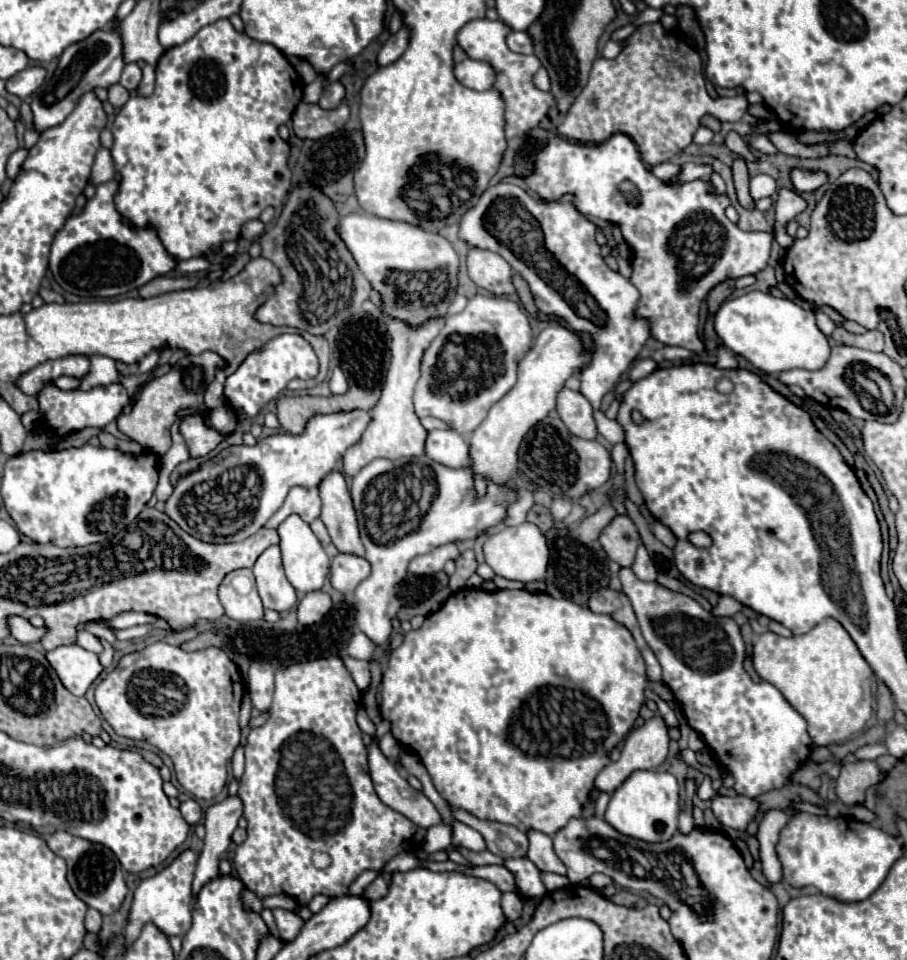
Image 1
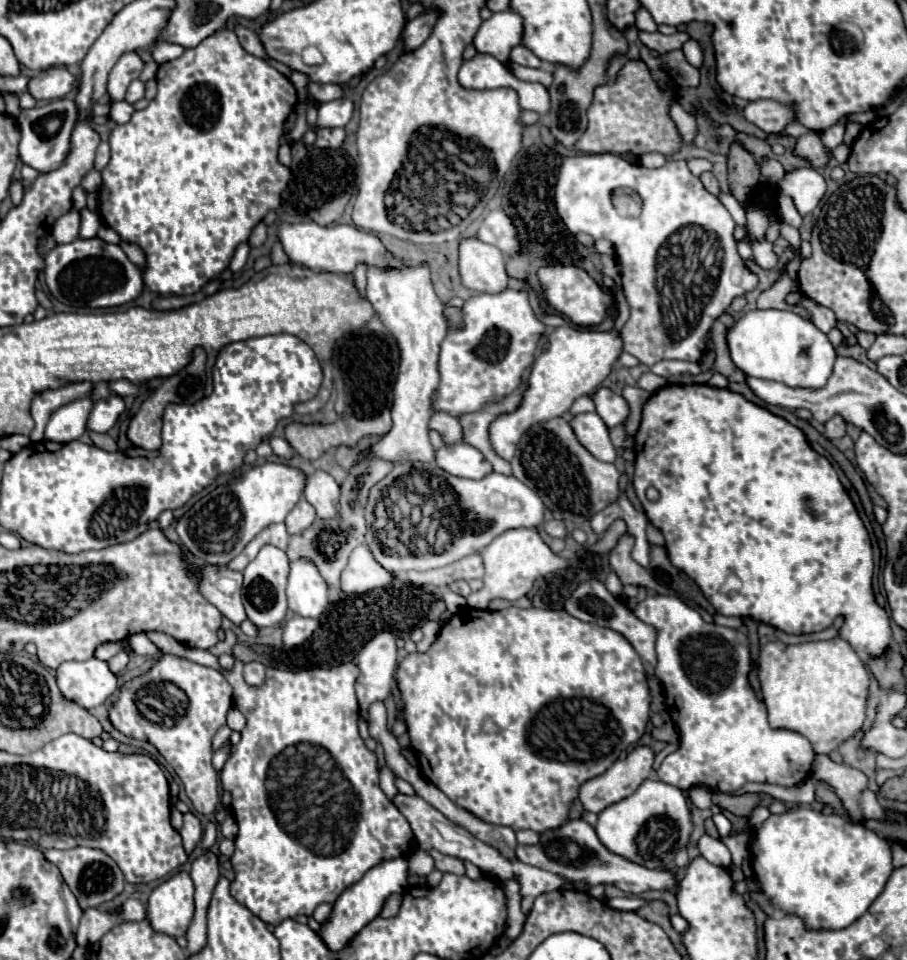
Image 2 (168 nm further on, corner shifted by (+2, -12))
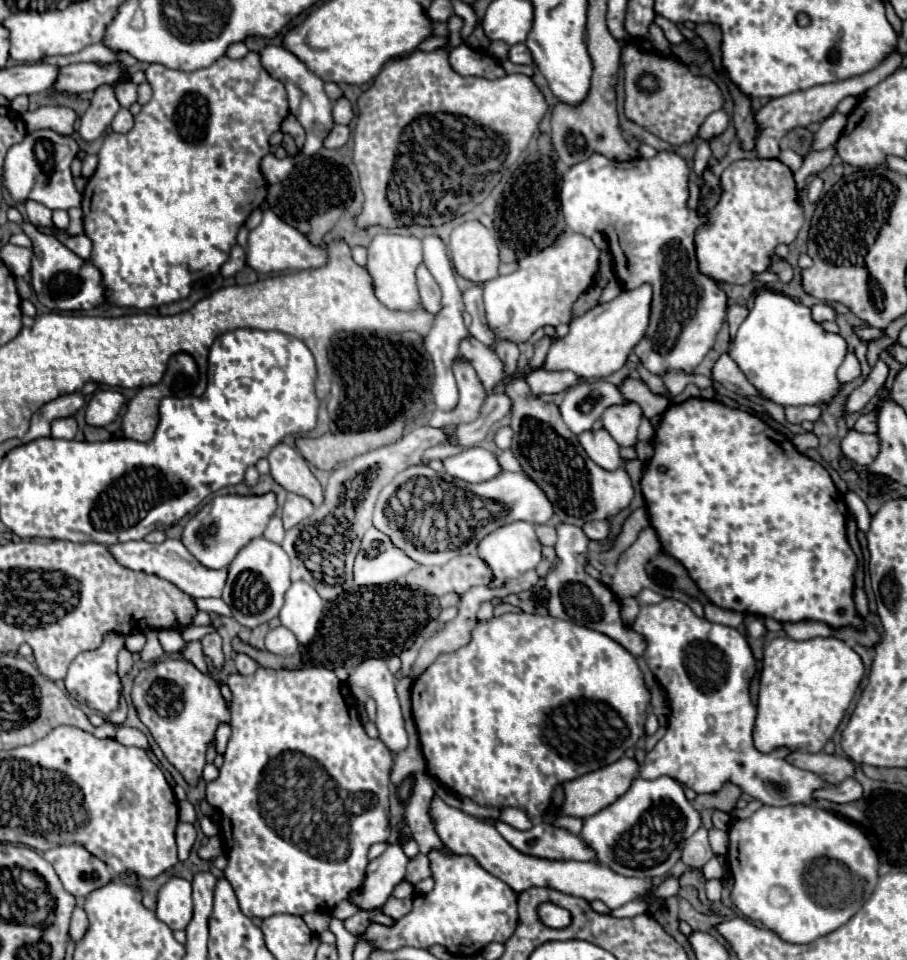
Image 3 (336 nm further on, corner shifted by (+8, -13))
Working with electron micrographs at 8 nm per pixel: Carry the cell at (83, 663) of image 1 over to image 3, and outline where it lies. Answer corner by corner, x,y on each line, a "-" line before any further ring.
110,632
108,638
102,640
100,648
88,650
88,652
82,652
80,656
76,656
68,668
68,676
64,678
68,694
72,698
76,698
78,702
82,702
102,714
114,712
118,708
120,692
122,692
122,682
118,678
118,666
116,666
116,654
122,648
124,648
124,636
120,636
118,632

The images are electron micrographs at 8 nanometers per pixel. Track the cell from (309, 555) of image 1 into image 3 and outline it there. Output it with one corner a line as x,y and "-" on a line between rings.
292,582
286,592
286,602
280,610
280,622
286,626
298,640
300,646
306,646
314,640
318,632
318,622
322,618
324,602
318,592
306,582

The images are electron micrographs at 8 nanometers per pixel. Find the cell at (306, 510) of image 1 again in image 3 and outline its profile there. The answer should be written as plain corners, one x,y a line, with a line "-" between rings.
288,492
286,504
284,504
284,508
282,508
284,528
288,530
288,528
296,526
296,524
298,524
298,522
302,522
304,518
308,518
312,512
314,512
314,504
312,504
308,498

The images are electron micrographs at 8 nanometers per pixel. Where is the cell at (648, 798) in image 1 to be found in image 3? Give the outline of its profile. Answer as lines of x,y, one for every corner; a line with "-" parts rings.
670,776
656,780
634,778
632,786
614,804
584,820
582,840
594,850
596,862
620,876
660,878
680,860
684,842
702,826
698,810
684,796
682,786

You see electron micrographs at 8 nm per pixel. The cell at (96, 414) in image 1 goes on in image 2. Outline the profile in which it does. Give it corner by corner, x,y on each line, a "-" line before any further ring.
110,395
108,399
100,399
88,415
88,423
86,423
88,431
96,431
96,433
110,431
122,411
124,411
122,397

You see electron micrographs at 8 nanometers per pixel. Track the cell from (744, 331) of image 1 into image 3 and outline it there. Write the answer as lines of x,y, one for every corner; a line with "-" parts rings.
772,290
756,292
754,306
740,324
728,350
760,396
784,408
830,404
842,390
836,370
844,362
846,352
846,340
840,334
826,332
816,320
812,320
808,306

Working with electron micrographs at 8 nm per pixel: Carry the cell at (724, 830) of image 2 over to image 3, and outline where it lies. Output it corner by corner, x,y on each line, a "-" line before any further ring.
712,828
710,830
710,846
712,846
716,856
724,856
728,850
728,834
724,830

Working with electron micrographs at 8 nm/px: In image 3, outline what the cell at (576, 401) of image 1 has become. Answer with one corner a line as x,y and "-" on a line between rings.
602,428
598,432
584,432
578,436
586,454
604,470
616,470
622,466
620,446
612,436

